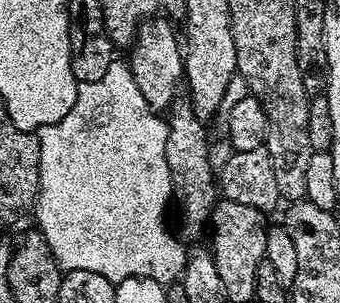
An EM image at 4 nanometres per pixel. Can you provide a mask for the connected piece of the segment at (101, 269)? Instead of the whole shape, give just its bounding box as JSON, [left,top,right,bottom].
[33,59,188,285]

